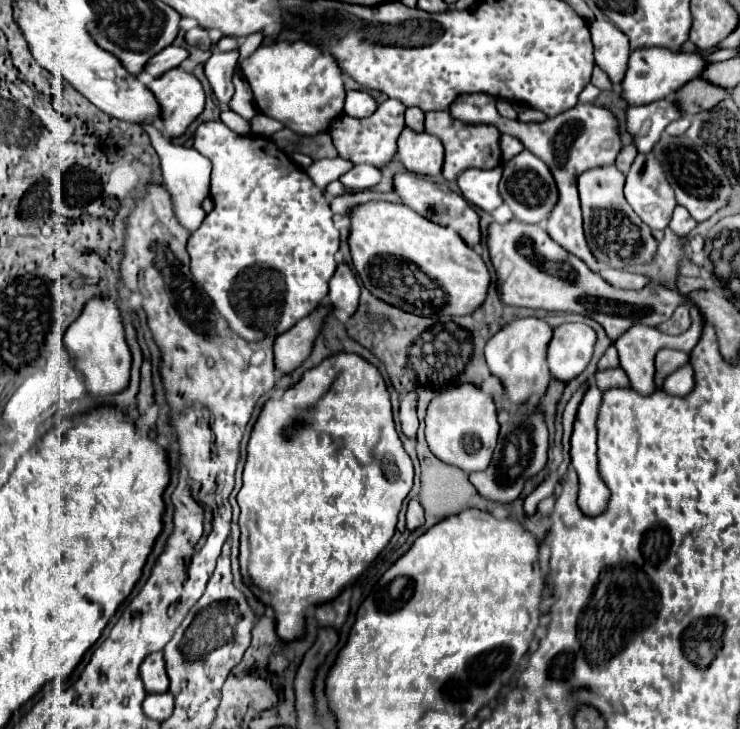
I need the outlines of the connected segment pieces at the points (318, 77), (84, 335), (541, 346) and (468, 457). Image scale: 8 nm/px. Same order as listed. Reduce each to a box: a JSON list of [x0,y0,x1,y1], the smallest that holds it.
[[240,40,344,134],[66,296,132,396],[486,318,552,406],[426,384,498,472]]

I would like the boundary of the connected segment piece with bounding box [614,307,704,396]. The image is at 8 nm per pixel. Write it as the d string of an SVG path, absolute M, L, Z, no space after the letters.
M696 307L690 309L690 316L692 318L692 324L686 332L680 335L672 336L668 334L662 334L660 330L656 328L650 328L650 326L630 326L630 330L626 330L622 336L620 336L614 345L618 351L620 366L628 375L631 387L644 396L649 396L652 392L656 392L656 384L654 384L654 374L656 374L656 368L654 368L654 356L660 348L672 348L690 353L694 346L697 344L702 334L702 328L704 320Z

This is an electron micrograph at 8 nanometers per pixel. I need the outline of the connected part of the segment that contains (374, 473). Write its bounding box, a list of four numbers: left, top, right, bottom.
[238,354,412,642]

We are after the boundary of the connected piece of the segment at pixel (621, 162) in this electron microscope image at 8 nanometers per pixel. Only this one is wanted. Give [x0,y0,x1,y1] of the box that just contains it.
[616,144,638,174]

